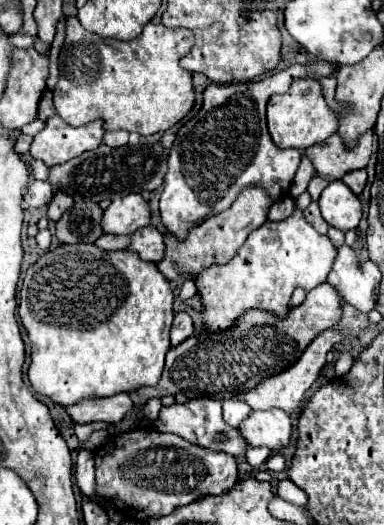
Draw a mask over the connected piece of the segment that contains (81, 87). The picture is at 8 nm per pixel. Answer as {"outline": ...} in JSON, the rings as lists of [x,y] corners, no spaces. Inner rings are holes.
{"outline":[[[66,17],[66,37],[60,51],[60,79],[54,87],[56,113],[70,125],[84,125],[94,119],[104,121],[106,131],[138,131],[140,135],[154,135],[176,125],[194,105],[192,75],[180,67],[180,57],[192,47],[192,31],[182,27],[164,27],[156,23],[144,25],[142,33],[132,41],[106,39],[86,31],[78,17]]]}

